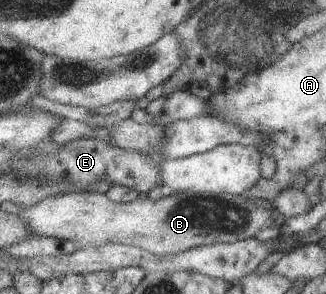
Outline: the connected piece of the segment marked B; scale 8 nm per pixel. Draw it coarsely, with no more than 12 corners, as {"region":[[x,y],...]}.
{"region":[[235,194],[117,203],[53,195],[20,216],[80,249],[153,255],[235,243],[277,223]]}

